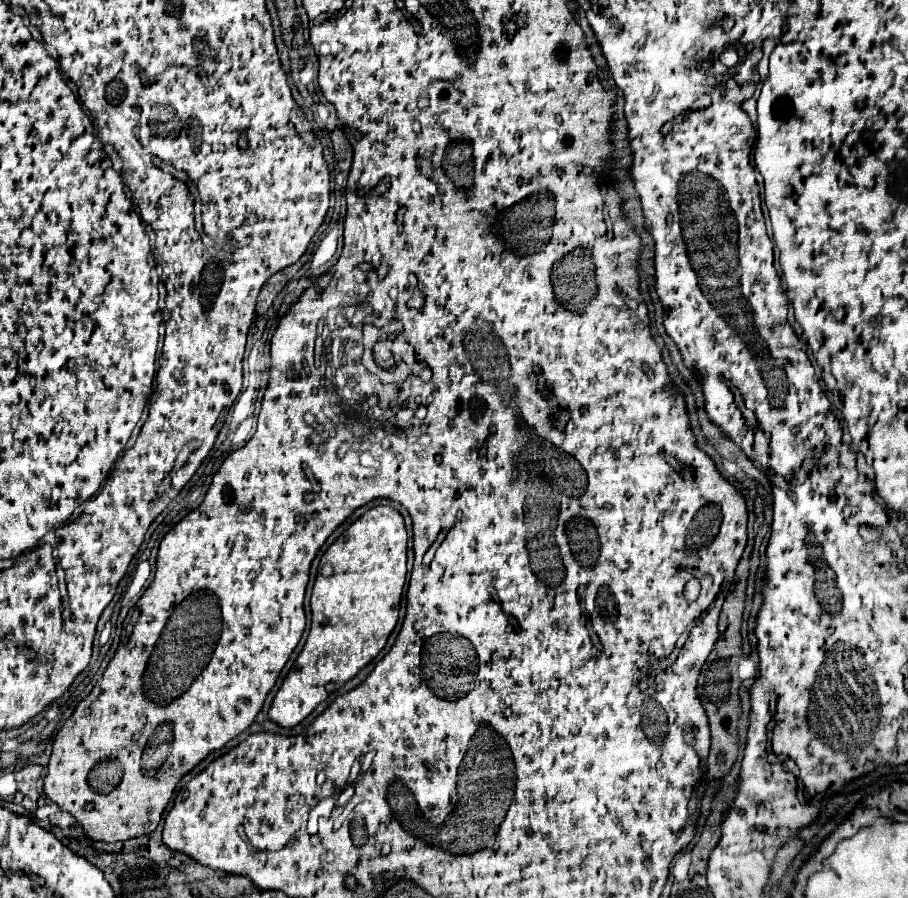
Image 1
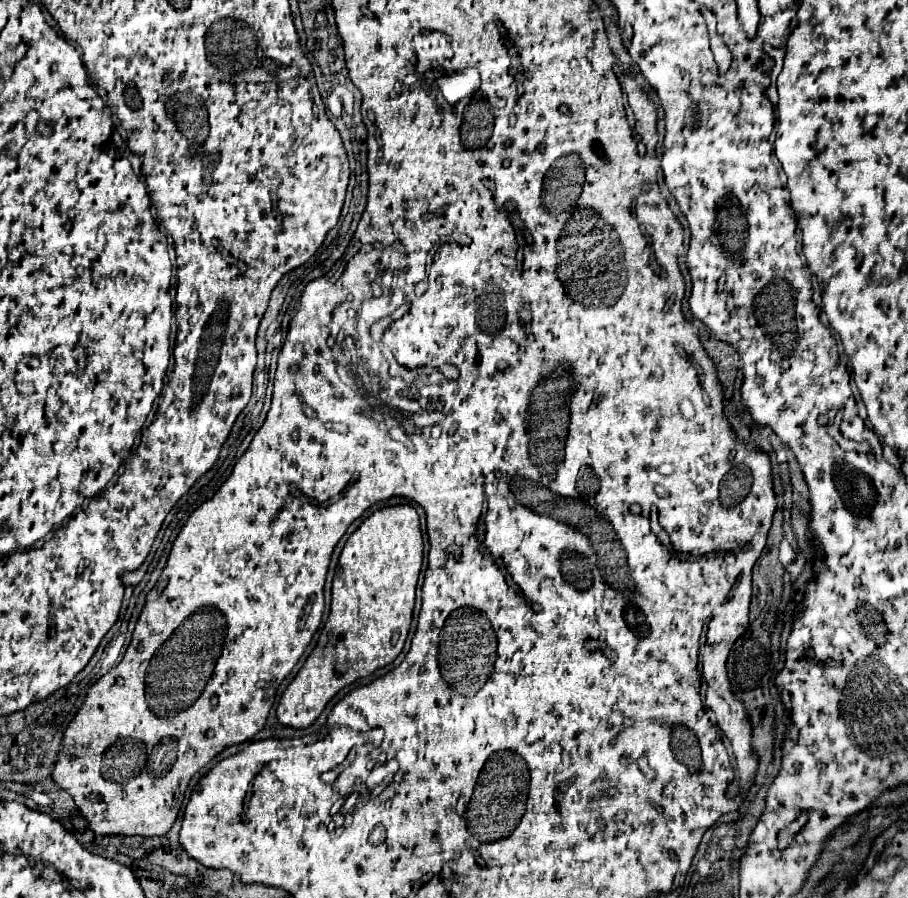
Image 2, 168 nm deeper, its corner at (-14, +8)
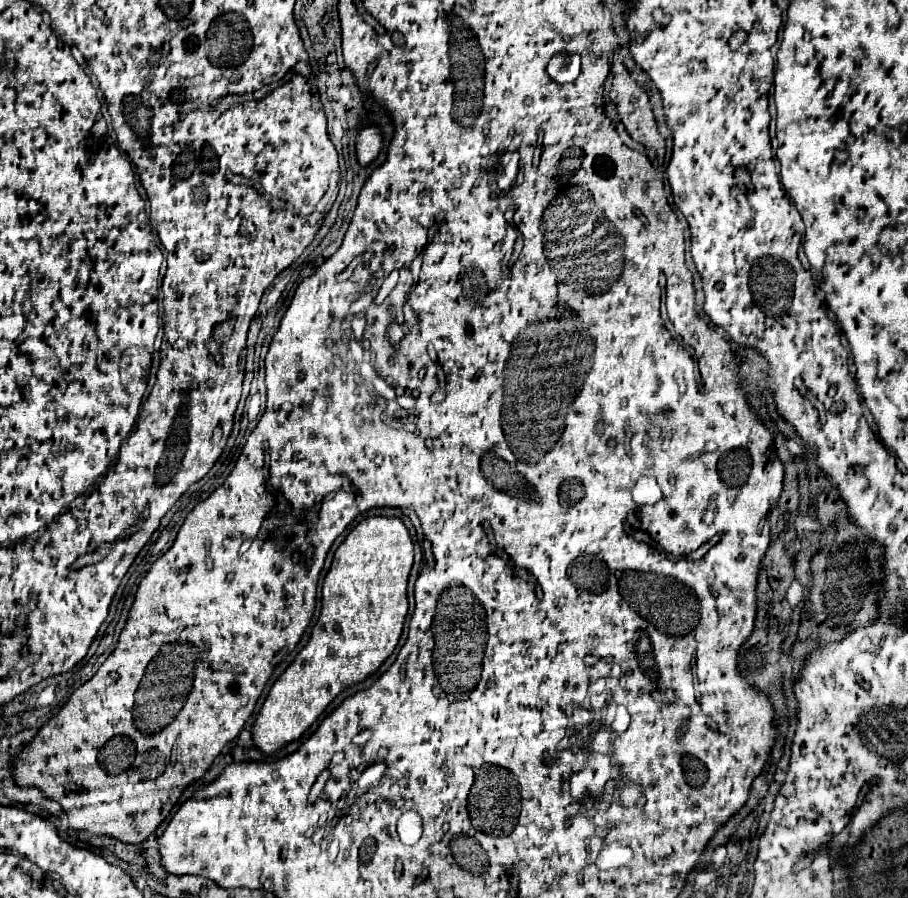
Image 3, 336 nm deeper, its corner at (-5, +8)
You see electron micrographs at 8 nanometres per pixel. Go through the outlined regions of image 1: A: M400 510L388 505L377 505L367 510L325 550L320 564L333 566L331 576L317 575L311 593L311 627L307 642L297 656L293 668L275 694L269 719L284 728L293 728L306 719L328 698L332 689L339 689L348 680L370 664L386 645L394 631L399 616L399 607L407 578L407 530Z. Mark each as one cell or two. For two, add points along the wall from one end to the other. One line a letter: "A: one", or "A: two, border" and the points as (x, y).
A: one

